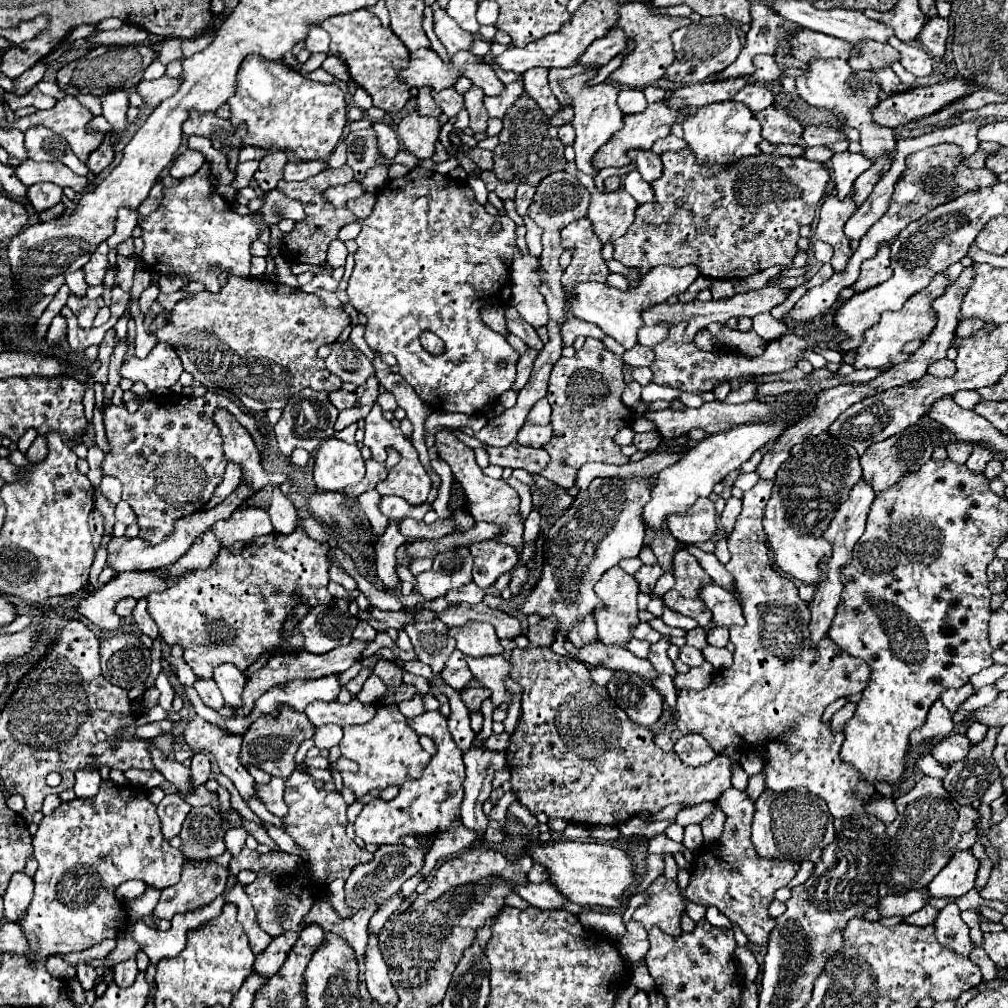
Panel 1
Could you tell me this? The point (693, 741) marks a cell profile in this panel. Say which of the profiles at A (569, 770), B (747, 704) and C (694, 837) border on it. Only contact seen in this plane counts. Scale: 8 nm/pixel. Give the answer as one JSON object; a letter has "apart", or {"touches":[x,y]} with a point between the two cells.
{"A":{"touches":[690,764]},"B":{"touches":[705,738]},"C":"apart"}

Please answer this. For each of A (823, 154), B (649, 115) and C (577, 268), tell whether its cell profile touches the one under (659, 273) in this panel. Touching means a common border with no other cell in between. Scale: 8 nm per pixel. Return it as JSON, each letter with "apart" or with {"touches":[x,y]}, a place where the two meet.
{"A":"apart","B":"apart","C":{"touches":[588,281]}}

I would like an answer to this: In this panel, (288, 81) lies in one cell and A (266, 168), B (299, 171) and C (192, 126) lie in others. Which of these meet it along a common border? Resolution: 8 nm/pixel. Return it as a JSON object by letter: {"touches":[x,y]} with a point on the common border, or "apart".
{"A":{"touches":[280,150]},"B":{"touches":[306,160]},"C":{"touches":[237,125]}}

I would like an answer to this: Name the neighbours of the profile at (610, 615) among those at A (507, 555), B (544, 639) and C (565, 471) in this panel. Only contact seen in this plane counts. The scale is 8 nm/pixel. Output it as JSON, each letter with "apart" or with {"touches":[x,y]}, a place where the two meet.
{"A":"apart","B":"apart","C":"apart"}

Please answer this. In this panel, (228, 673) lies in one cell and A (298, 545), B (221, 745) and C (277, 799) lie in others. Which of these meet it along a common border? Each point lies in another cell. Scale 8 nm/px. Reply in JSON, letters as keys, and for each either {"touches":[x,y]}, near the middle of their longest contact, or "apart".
{"A":{"touches":[222,664]},"B":"apart","C":"apart"}

